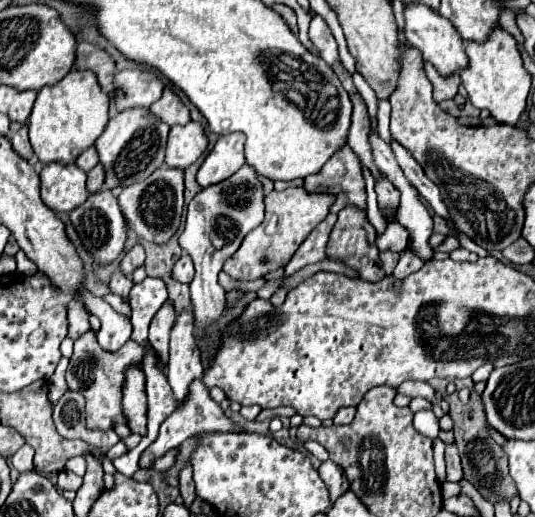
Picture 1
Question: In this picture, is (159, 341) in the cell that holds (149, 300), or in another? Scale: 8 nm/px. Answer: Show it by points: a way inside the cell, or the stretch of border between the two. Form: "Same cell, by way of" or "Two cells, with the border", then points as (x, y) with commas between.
Two cells, with the border (148, 341), (150, 323), (152, 322), (154, 315), (158, 312), (158, 309), (169, 298)

